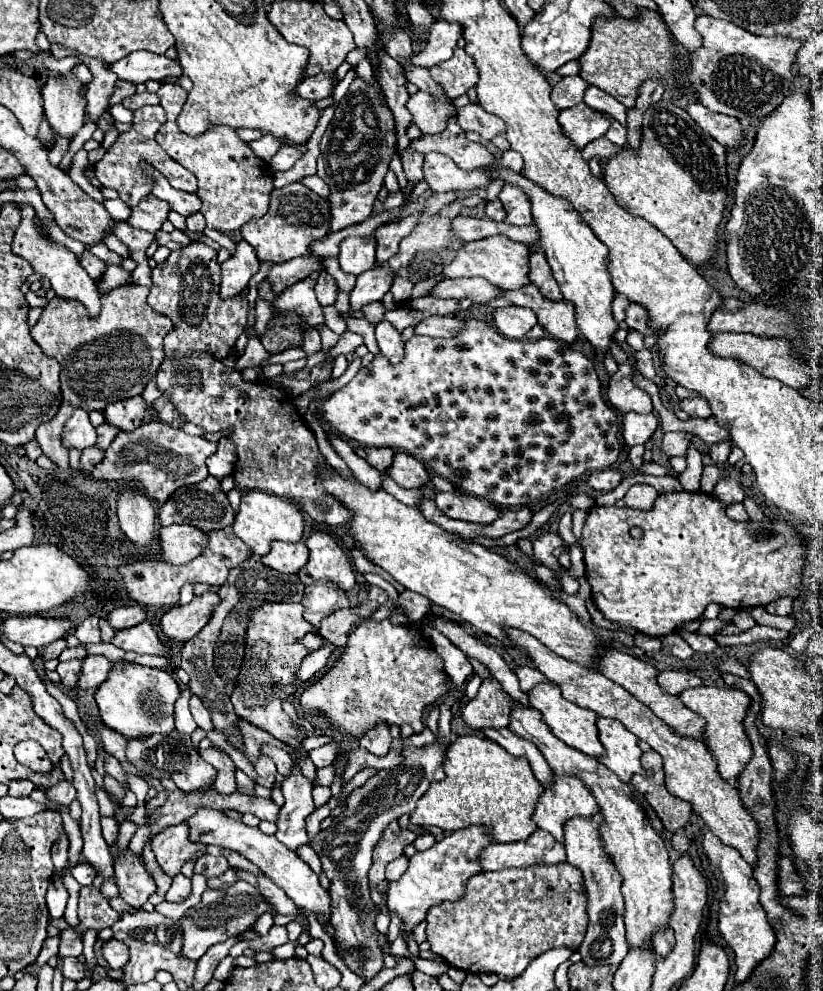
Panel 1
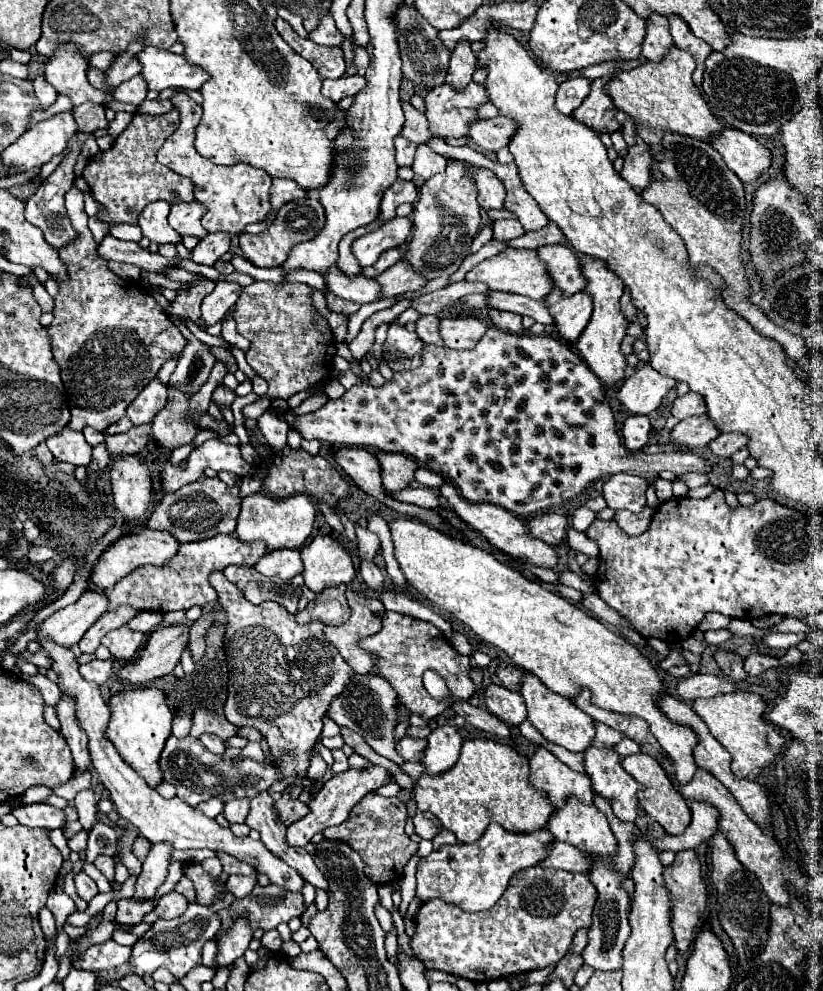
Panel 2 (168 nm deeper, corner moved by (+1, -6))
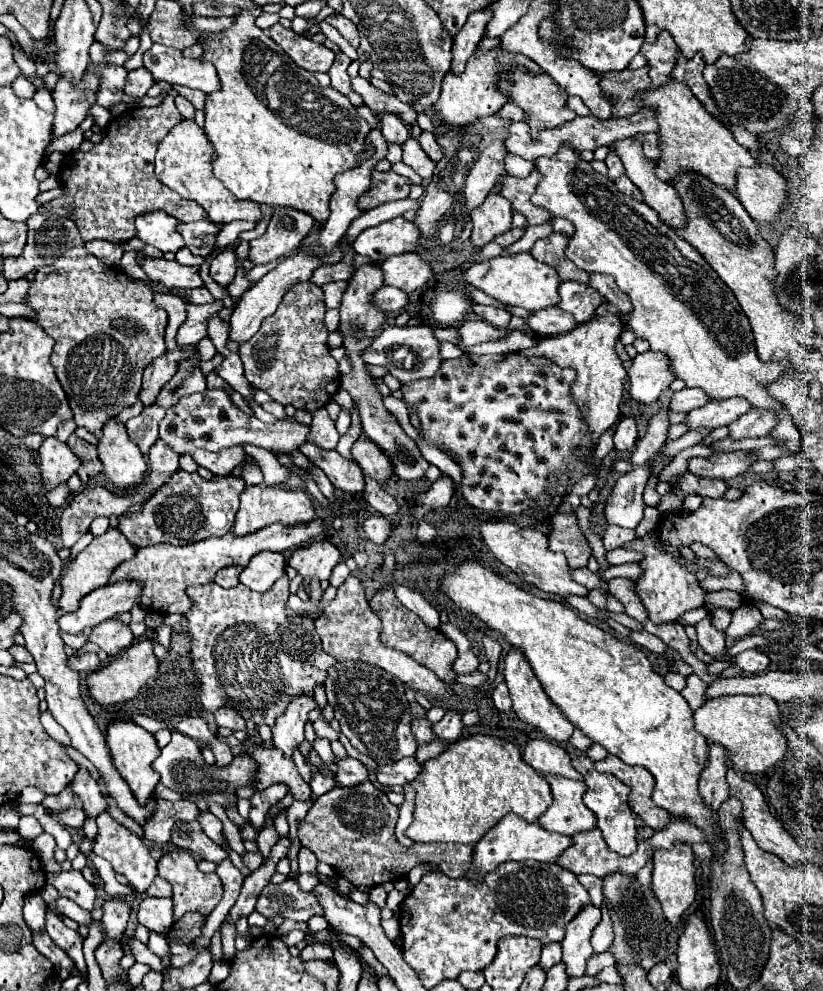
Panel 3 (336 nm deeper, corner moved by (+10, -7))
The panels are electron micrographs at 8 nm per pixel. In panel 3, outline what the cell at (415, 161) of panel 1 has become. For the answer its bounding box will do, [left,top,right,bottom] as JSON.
[375,112,409,144]

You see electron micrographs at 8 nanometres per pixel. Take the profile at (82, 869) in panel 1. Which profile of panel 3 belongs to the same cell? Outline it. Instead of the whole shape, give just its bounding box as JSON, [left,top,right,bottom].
[47,870,95,910]

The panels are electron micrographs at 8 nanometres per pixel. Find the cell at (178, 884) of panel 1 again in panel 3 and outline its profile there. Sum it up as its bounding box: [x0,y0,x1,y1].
[139,896,173,934]

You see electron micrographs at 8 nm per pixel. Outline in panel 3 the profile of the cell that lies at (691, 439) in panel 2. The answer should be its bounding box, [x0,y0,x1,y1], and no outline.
[685,396,751,430]

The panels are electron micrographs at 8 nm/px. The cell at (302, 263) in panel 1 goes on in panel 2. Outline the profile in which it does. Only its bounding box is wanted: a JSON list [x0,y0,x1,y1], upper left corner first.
[322,265,380,305]

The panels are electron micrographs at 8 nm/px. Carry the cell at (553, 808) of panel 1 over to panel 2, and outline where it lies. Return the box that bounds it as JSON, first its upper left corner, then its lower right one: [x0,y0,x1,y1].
[530,747,592,809]

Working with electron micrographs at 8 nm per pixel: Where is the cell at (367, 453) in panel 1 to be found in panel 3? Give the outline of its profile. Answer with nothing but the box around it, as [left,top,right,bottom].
[299,442,365,494]

